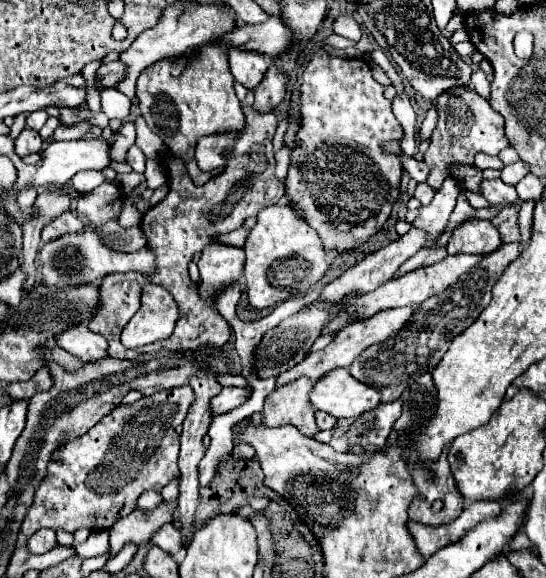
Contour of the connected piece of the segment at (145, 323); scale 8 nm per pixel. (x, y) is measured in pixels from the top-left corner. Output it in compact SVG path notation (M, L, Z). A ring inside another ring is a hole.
M146 284L142 288L140 310L128 322L121 333L121 342L127 349L140 348L152 344L154 340L164 340L174 332L180 310L174 298L156 284Z

